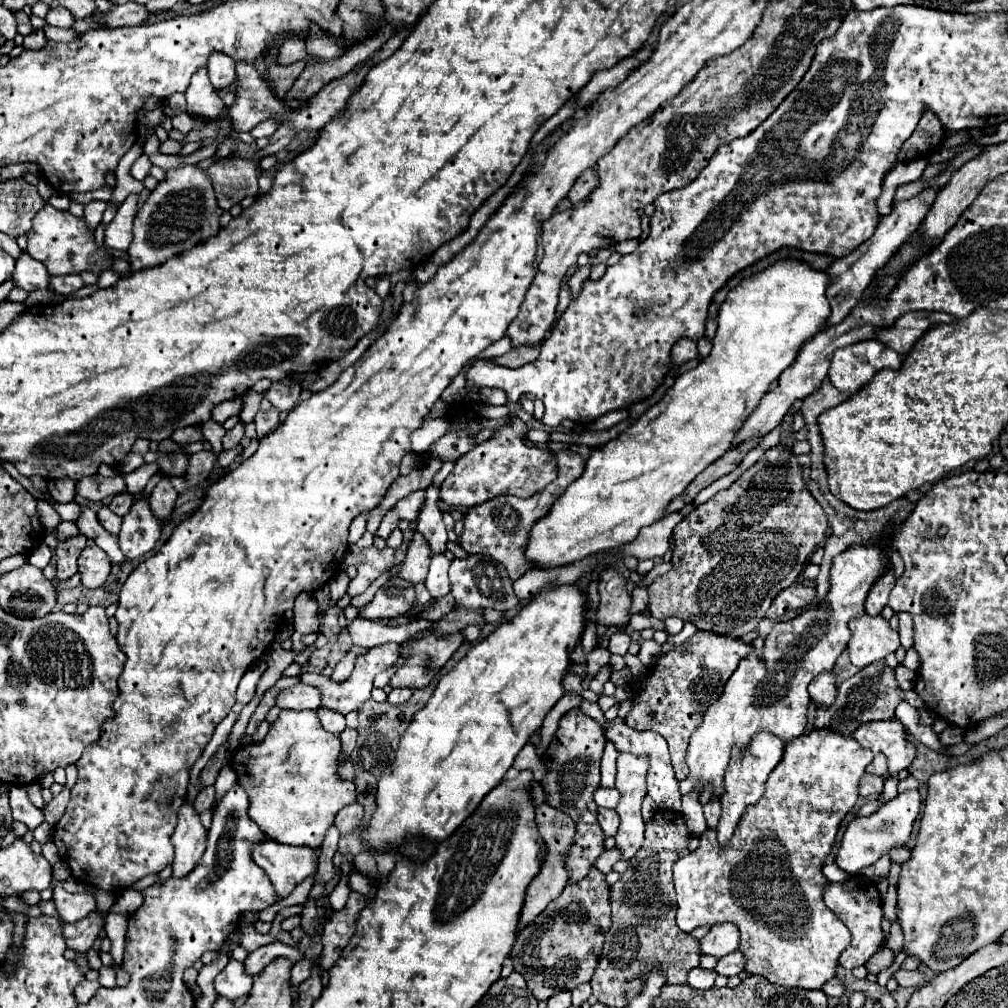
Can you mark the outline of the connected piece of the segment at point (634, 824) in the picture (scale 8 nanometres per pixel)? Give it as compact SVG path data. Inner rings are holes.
M619 753L617 757L617 781L615 787L621 793L621 799L615 807L621 823L619 823L619 831L615 835L617 841L617 849L621 851L621 859L629 861L641 847L643 847L643 833L645 833L645 823L641 817L641 801L647 795L647 785L645 785L645 775L649 769L649 759L647 757L637 757L631 753Z

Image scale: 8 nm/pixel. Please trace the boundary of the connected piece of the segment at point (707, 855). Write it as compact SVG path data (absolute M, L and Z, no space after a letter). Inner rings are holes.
M811 729L785 743L781 763L769 773L765 793L759 803L747 807L731 841L721 847L715 831L707 829L699 837L699 849L679 857L673 865L673 881L677 891L677 925L691 933L697 927L713 927L733 923L739 927L739 951L745 955L745 971L761 975L769 983L801 989L821 989L835 975L841 951L849 945L849 929L825 907L821 895L829 883L823 873L823 859L831 851L841 819L857 803L857 783L865 767L873 761L873 753L859 747L853 735L831 729Z

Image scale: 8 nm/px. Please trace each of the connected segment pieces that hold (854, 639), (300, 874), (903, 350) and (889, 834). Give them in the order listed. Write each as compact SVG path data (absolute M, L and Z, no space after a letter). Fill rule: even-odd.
M857 617L849 623L851 639L847 645L849 661L857 667L867 667L873 661L885 659L889 653L895 653L899 643L899 635L889 627L889 623L877 617Z
M269 837L251 849L251 859L267 871L279 899L287 897L317 867L315 849L281 845Z
M917 311L917 313L905 313L897 323L885 331L877 333L877 339L895 349L901 357L905 357L911 347L917 343L917 339L927 333L931 327L941 323L955 323L957 319L947 313L937 311Z
M905 791L901 795L897 795L893 801L889 801L887 805L879 807L873 815L869 817L861 817L861 819L853 819L843 835L843 841L839 845L839 851L835 855L835 865L849 873L855 875L859 873L863 867L873 865L883 853L889 853L891 847L895 845L905 845L909 835L911 835L911 827L913 821L917 819L921 809L921 797L919 791Z

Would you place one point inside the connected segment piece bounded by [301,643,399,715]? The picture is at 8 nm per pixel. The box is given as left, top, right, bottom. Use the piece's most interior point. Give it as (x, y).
(343, 697)

